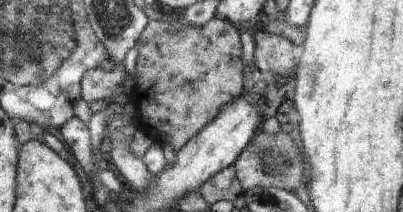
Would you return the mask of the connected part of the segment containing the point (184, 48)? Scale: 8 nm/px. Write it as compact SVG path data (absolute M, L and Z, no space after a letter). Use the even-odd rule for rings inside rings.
M213 17L207 24L203 26L181 26L180 23L175 21L168 23L167 21L149 20L145 30L141 33L139 40L136 44L139 53L136 60L136 72L138 77L135 78L134 89L130 92L129 102L135 106L135 120L138 124L147 128L147 130L162 130L169 132L169 138L167 142L171 145L173 150L179 151L181 147L185 146L185 143L189 142L191 138L194 138L204 127L207 127L213 119L217 118L220 114L221 108L223 108L232 98L239 96L243 93L243 72L244 65L242 63L242 44L240 41L240 32L236 25L232 25L229 21L221 20L220 18Z

